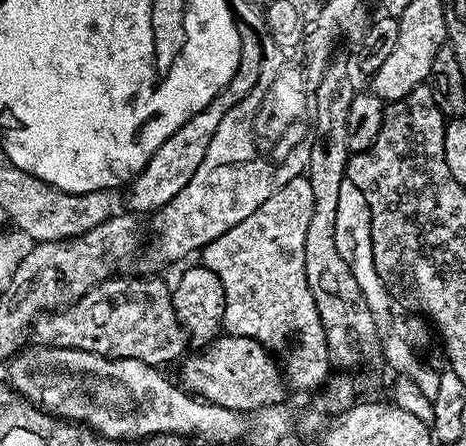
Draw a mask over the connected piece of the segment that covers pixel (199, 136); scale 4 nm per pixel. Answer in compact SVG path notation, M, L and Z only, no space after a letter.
M241 20L237 21L236 27L240 37L240 63L230 84L226 84L226 88L222 88L218 96L214 96L214 100L210 100L210 104L202 108L202 112L190 116L190 120L186 120L186 124L182 124L182 128L178 128L178 132L174 132L174 136L170 136L170 140L166 140L166 144L162 144L162 148L154 152L154 156L150 156L146 168L142 168L142 172L132 179L127 187L127 209L131 213L139 216L146 216L148 213L151 215L170 204L170 200L174 200L174 196L178 196L178 192L182 192L182 188L190 184L190 176L198 172L198 164L202 164L202 156L206 156L206 148L210 148L210 140L214 140L214 132L218 132L222 116L226 116L226 112L230 112L234 104L250 96L254 84L258 84L260 67L266 58L266 51L260 47L261 35L254 27Z

